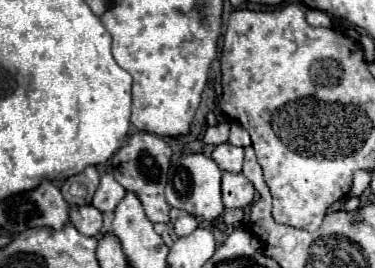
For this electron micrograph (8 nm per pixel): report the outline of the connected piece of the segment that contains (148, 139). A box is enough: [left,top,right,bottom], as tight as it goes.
[112,131,172,223]

